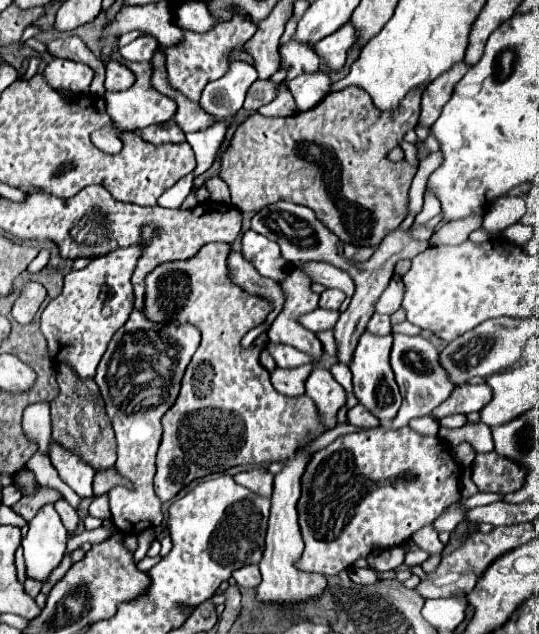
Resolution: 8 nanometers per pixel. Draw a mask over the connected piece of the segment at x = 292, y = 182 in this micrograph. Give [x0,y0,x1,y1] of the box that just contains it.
[220,88,422,246]

